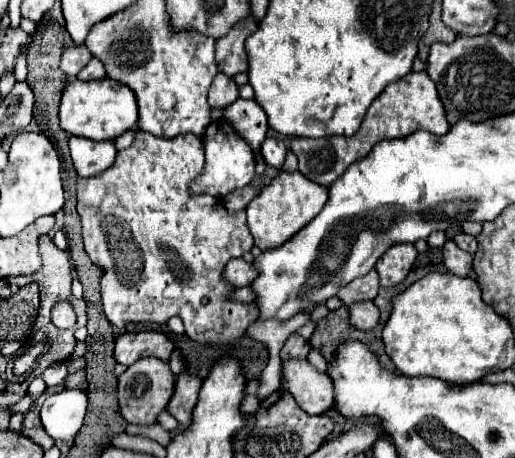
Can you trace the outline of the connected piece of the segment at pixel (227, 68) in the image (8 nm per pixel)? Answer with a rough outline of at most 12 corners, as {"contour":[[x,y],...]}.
{"contour":[[245,18],[221,36],[215,46],[219,72],[247,72],[245,40],[257,30]]}

